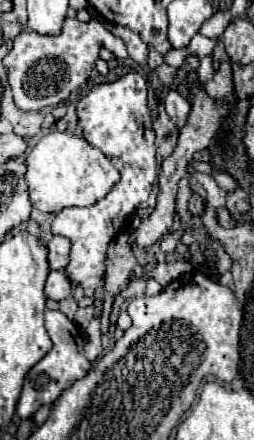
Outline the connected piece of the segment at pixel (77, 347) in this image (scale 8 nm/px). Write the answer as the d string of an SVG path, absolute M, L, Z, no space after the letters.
M46 309L44 311L44 321L46 321L46 331L48 331L54 347L26 375L24 389L22 389L18 407L16 407L16 413L22 419L32 417L40 405L54 403L64 389L68 389L76 379L82 379L88 373L88 369L90 369L90 361L84 357L84 349L82 349L84 337L82 337L80 327L74 321L70 321L62 311Z

